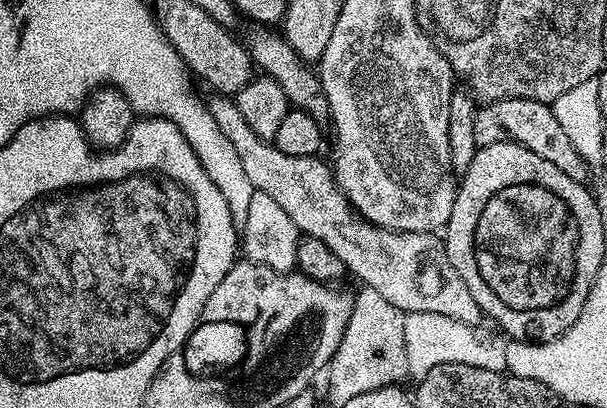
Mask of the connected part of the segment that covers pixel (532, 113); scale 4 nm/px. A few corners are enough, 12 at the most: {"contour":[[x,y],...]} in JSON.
{"contour":[[482,104],[480,147],[514,141],[584,182],[587,166],[559,127],[552,104]]}

